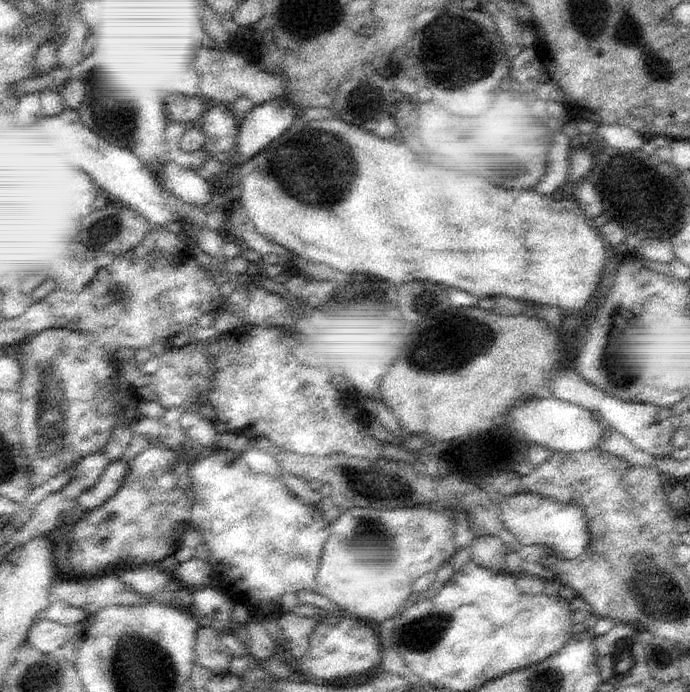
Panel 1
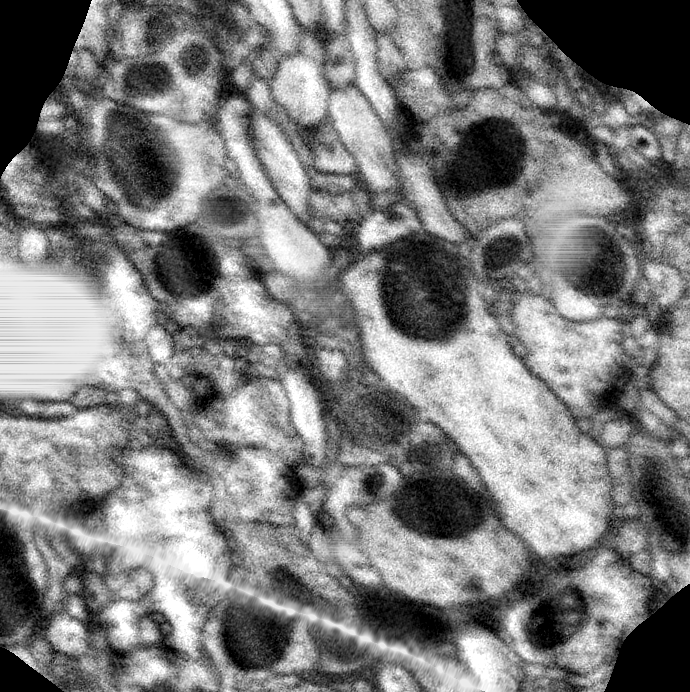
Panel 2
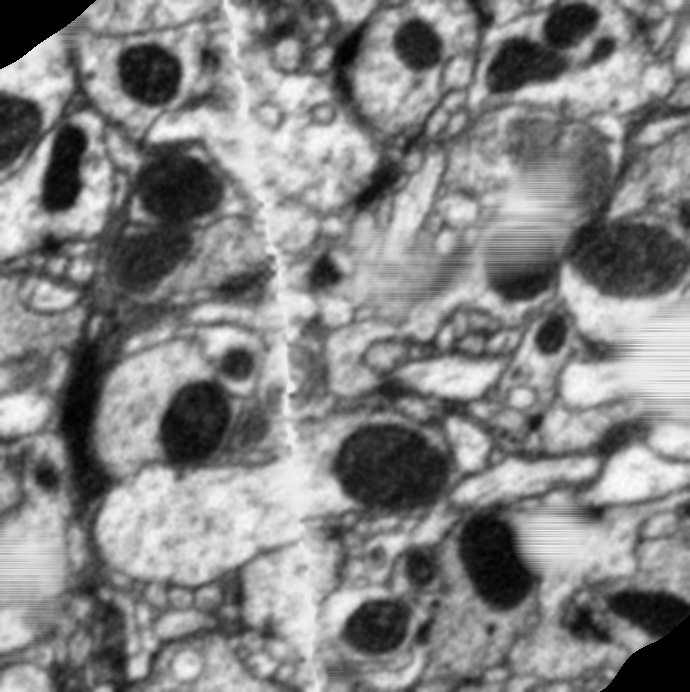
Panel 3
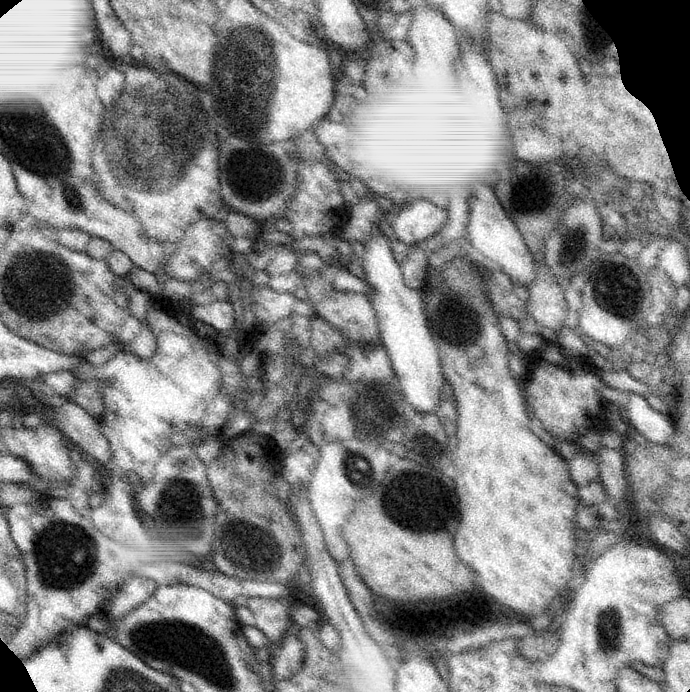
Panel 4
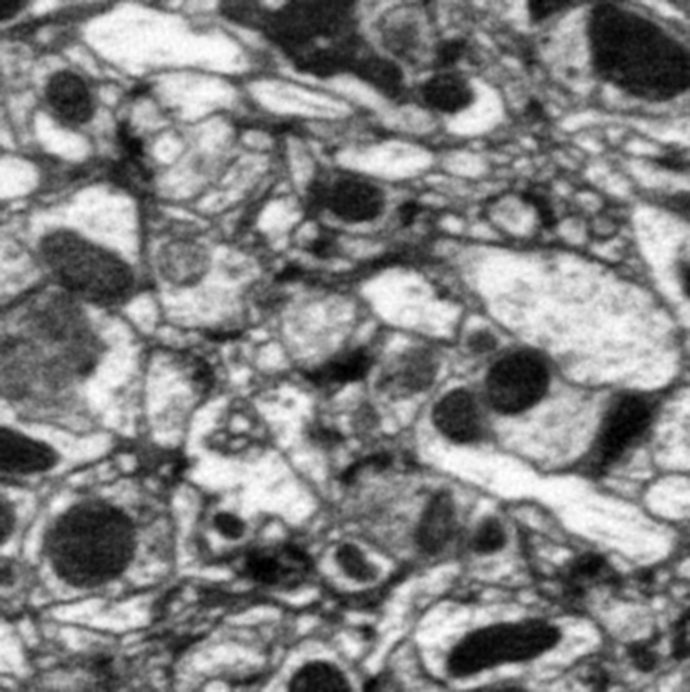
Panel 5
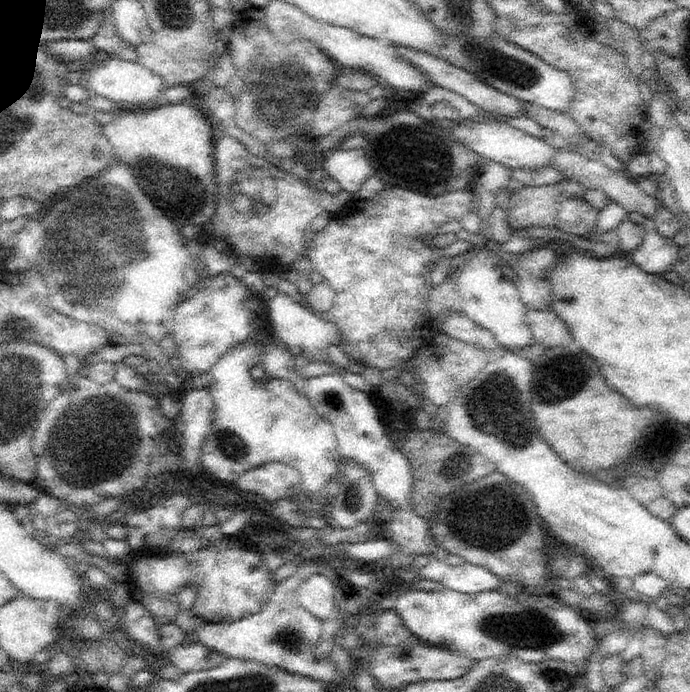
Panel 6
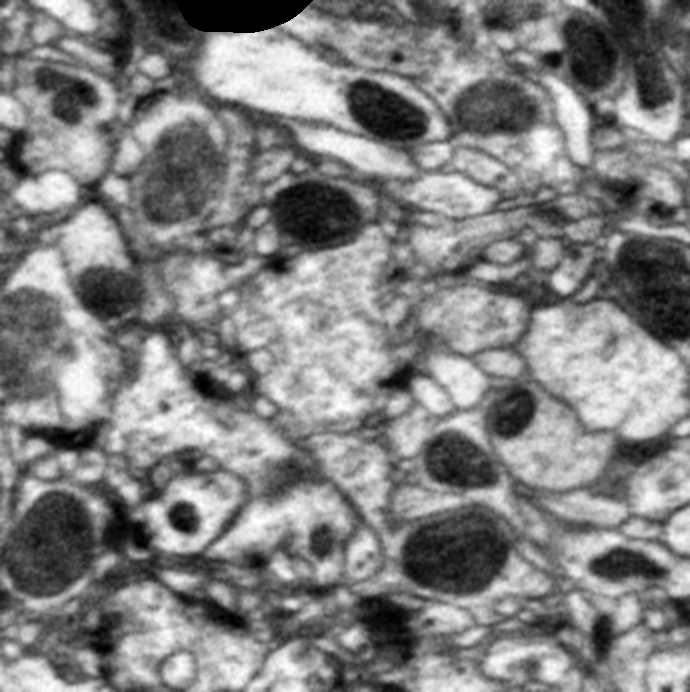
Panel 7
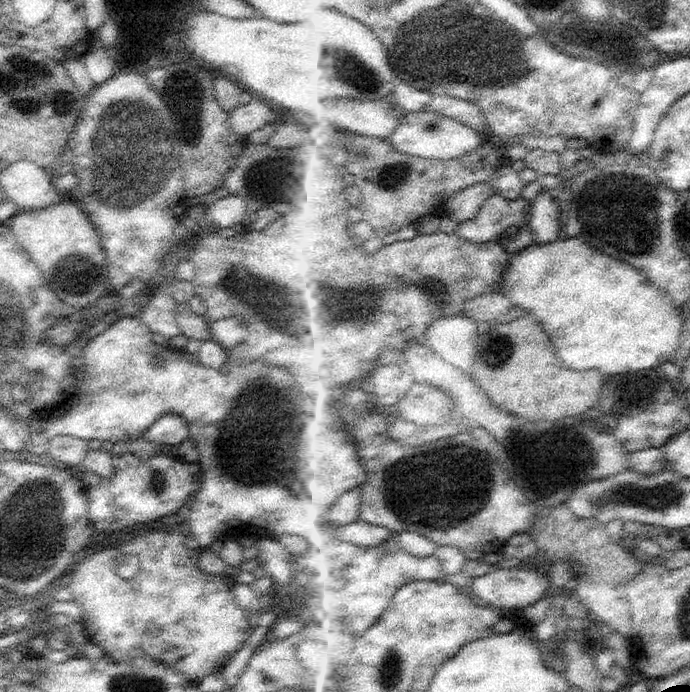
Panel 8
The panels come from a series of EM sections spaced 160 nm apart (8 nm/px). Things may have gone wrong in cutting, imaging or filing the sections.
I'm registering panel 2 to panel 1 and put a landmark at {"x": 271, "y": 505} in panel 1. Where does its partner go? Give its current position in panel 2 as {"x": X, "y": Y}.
{"x": 188, "y": 528}

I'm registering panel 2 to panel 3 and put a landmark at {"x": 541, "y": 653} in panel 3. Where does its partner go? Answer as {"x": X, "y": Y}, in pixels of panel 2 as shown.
{"x": 534, "y": 92}

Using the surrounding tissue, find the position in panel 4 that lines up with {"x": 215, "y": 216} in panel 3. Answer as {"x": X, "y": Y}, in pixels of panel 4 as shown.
{"x": 209, "y": 489}

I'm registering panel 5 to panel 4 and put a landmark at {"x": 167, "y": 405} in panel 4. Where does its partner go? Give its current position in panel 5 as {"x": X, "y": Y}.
{"x": 279, "y": 516}

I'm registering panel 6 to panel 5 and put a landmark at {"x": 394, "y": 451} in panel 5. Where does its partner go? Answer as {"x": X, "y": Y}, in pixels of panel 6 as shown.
{"x": 423, "y": 417}

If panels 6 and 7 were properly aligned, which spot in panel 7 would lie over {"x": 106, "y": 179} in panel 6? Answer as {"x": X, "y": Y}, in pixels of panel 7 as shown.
{"x": 32, "y": 284}

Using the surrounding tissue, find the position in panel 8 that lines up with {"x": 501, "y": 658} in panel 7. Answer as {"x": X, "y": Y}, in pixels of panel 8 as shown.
{"x": 496, "y": 595}

